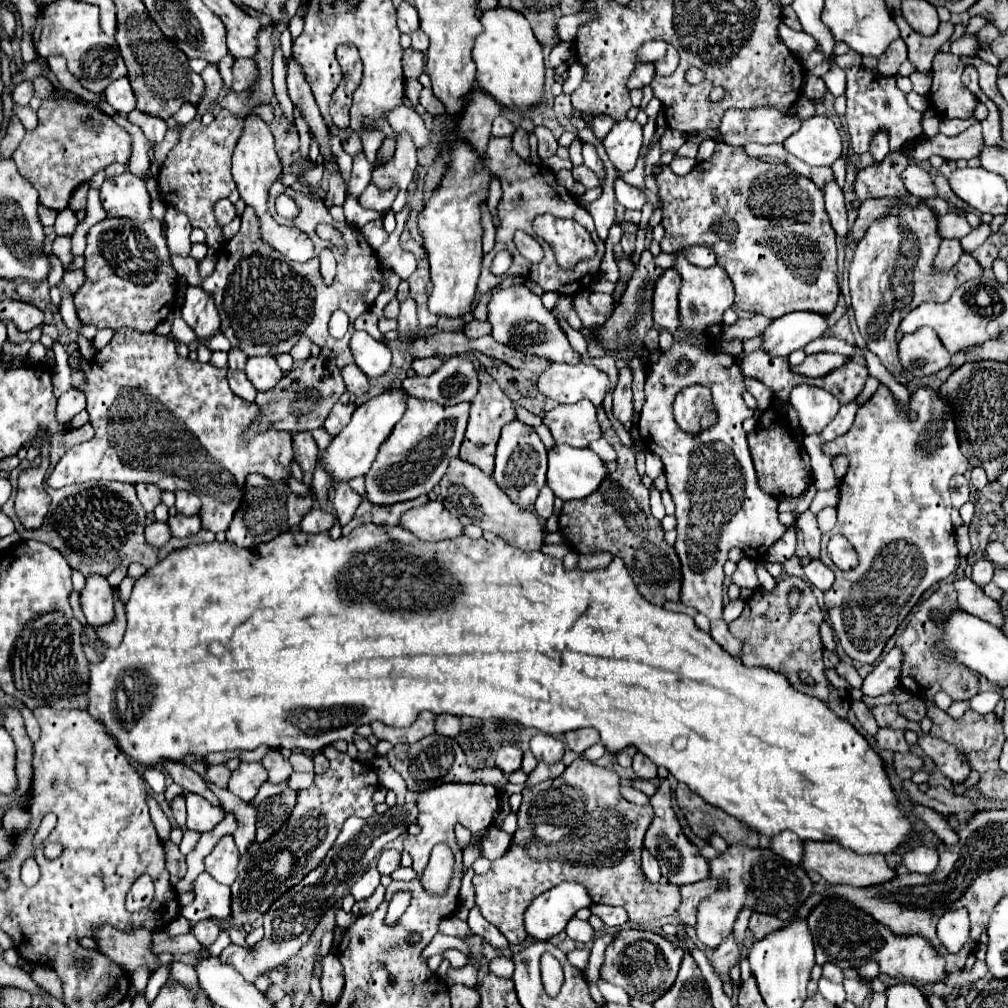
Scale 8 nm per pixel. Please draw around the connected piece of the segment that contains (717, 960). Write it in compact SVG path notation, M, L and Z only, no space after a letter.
M729 935L729 939L725 939L725 943L721 943L721 945L713 951L713 955L711 955L711 959L709 959L709 961L711 961L711 967L713 967L713 971L715 971L715 975L725 977L725 975L729 973L729 969L739 963L741 955L747 955L747 951L749 951L749 945L739 947L739 945L735 943L733 935Z

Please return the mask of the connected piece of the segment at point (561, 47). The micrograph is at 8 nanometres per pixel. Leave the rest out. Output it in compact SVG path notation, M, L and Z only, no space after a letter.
M557 43L553 49L551 49L551 55L549 55L549 63L551 67L559 67L561 63L565 61L571 61L573 59L573 45L571 43Z

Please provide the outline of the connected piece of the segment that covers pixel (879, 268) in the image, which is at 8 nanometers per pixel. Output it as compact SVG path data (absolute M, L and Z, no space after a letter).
M917 205L913 209L893 209L891 215L875 221L867 229L849 265L849 287L859 333L863 335L867 349L881 359L885 369L889 369L901 385L909 383L897 355L897 329L903 317L921 303L949 301L957 287L969 279L981 277L983 273L981 265L965 253L949 275L933 275L933 255L937 255L939 243L941 237L937 233L937 219L931 209L925 205Z

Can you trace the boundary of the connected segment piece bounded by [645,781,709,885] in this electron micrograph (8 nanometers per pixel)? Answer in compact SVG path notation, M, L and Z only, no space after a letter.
M663 781L661 787L657 789L657 793L651 797L651 807L655 811L655 817L645 833L645 847L659 861L661 875L665 875L669 879L669 883L673 883L673 885L685 885L685 883L695 883L695 881L707 879L709 877L709 863L707 863L707 859L701 857L699 849L693 843L689 843L689 839L681 831L681 825L679 825L675 811L671 807L669 781Z

